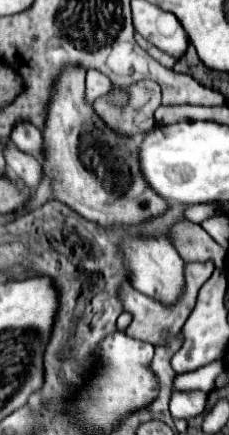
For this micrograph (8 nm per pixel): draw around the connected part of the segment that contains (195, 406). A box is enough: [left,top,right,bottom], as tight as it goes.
[169,389,209,419]

